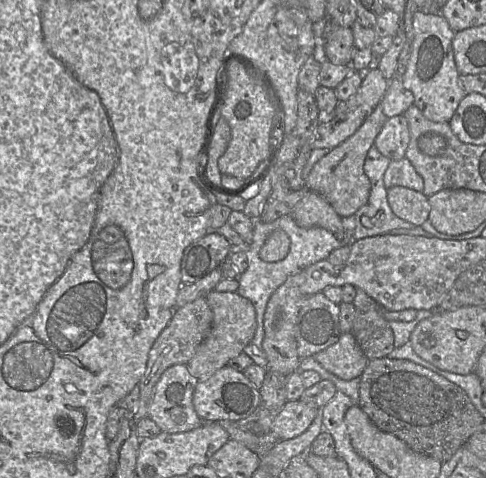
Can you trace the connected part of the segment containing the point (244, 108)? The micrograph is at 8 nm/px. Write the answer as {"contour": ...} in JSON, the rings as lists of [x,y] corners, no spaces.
{"contour":[[[236,61],[230,64],[229,82],[222,97],[221,115],[231,129],[231,139],[225,153],[219,158],[222,174],[247,179],[257,164],[268,155],[269,136],[274,112],[262,85],[251,78]]]}

